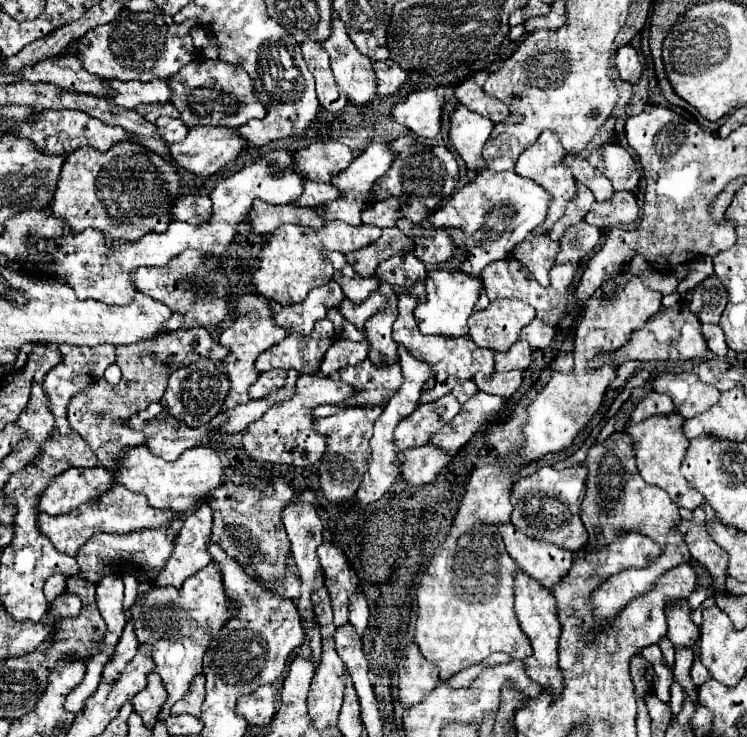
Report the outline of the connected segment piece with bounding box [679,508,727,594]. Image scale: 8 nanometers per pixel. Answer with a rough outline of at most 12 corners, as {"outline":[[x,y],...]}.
{"outline":[[703,510],[681,520],[691,558],[725,594],[727,554],[705,530]]}

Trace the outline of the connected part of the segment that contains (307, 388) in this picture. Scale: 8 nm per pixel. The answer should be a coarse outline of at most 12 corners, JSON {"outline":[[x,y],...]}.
{"outline":[[301,374],[293,398],[245,432],[251,458],[317,464],[327,438],[313,410],[357,394],[343,380]]}

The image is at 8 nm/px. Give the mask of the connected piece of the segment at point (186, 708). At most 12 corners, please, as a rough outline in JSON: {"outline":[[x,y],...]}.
{"outline":[[197,674],[187,696],[173,704],[171,714],[201,716],[205,676]]}

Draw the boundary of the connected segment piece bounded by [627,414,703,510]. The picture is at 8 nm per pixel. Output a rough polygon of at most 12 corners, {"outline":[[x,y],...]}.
{"outline":[[679,414],[627,426],[641,478],[677,506],[701,492],[683,482],[689,446]]}

